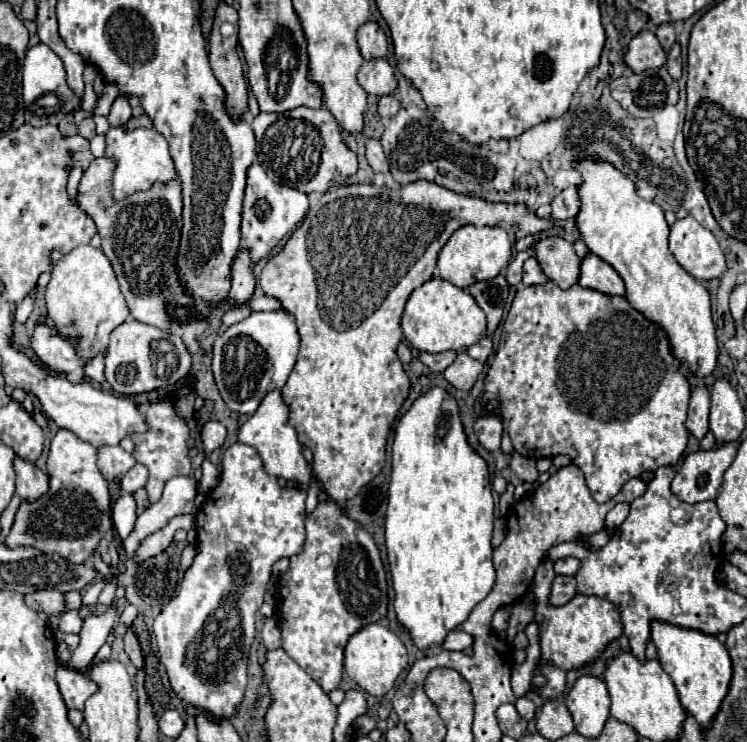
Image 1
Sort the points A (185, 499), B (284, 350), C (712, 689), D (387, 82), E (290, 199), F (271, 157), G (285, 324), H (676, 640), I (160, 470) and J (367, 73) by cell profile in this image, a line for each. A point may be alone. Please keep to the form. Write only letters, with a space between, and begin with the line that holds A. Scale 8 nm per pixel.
A
B G
C H
D J
E
F
I

